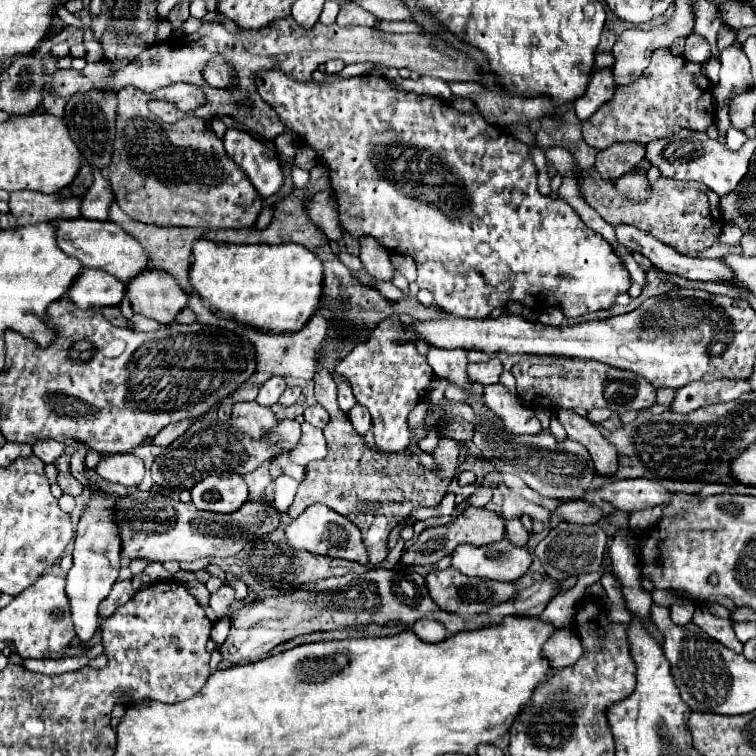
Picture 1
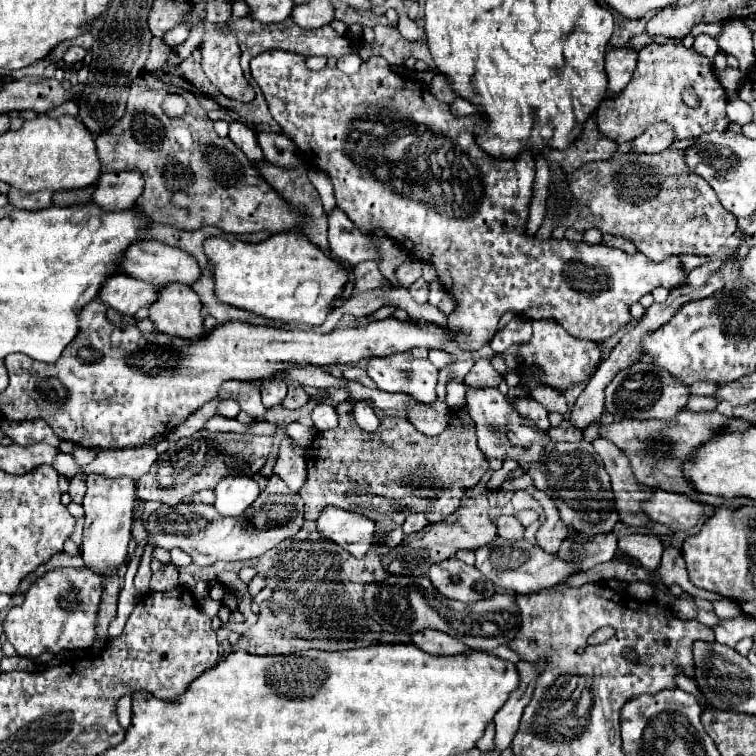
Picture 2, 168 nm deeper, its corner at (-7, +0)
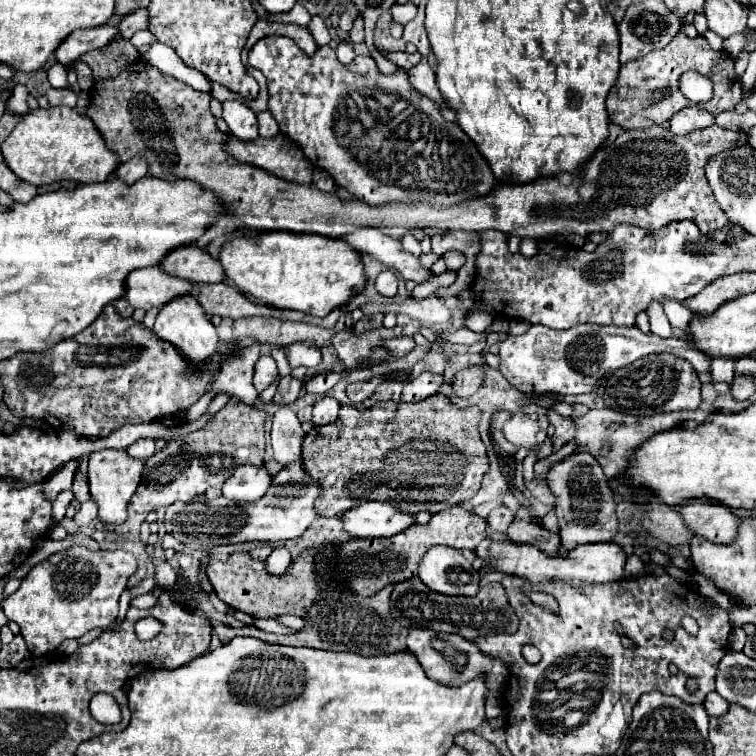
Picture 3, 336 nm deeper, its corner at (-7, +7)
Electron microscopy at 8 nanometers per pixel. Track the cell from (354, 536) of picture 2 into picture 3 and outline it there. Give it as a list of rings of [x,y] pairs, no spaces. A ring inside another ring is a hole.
[[[365,502],[341,516],[345,530],[359,538],[395,536],[409,528],[415,518],[403,514],[397,506],[389,502]]]

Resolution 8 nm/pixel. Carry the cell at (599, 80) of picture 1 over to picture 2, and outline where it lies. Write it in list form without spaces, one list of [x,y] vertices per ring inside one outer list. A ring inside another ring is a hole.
[[[619,47],[619,49],[613,49],[607,53],[607,59],[605,59],[605,71],[607,71],[607,79],[609,79],[607,99],[613,99],[613,95],[617,95],[617,91],[627,87],[629,79],[633,77],[635,65],[637,65],[637,53],[633,53],[633,51]]]

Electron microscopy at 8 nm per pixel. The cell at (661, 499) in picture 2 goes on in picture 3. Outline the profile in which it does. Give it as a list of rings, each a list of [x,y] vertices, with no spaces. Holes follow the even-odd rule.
[[[693,500],[685,506],[677,506],[675,510],[699,536],[713,544],[731,544],[737,538],[739,518],[721,504]]]

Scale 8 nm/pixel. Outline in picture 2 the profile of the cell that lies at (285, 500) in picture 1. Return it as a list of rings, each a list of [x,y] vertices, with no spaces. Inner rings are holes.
[[[287,439],[281,441],[279,459],[275,463],[275,473],[287,483],[293,493],[299,493],[305,483],[305,457],[291,447]]]

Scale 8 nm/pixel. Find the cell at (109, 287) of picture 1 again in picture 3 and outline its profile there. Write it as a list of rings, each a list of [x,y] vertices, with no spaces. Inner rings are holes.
[[[141,268],[127,276],[125,298],[133,308],[161,308],[167,302],[191,294],[193,282],[165,274],[161,268]]]

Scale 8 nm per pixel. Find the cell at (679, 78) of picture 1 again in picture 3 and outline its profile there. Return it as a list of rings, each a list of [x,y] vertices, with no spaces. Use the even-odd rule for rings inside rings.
[[[679,32],[669,46],[653,50],[647,56],[621,66],[619,80],[607,98],[609,120],[619,124],[623,130],[643,130],[655,124],[665,124],[669,116],[695,104],[689,102],[679,90],[679,78],[687,70],[695,70],[713,82],[713,98],[709,102],[699,102],[697,106],[713,114],[721,114],[725,110],[733,110],[735,104],[741,102],[741,82],[735,74],[733,58],[725,52],[713,52],[703,36],[687,38]]]

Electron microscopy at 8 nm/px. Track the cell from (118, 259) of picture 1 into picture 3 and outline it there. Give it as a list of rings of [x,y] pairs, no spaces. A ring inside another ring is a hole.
[[[183,246],[173,250],[165,256],[159,268],[169,272],[171,276],[179,276],[199,284],[217,284],[225,280],[221,262],[199,246]]]

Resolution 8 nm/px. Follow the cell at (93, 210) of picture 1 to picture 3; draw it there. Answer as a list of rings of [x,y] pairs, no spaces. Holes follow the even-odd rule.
[[[133,158],[133,160],[125,162],[125,164],[121,164],[115,170],[115,176],[121,178],[121,180],[125,180],[127,184],[135,184],[139,178],[147,176],[147,164],[141,158]]]

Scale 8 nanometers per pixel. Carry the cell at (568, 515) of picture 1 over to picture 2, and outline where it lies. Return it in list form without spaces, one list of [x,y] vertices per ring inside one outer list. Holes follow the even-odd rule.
[[[534,489],[533,492],[537,493],[533,496],[542,504],[545,512],[545,523],[541,525],[541,529],[537,531],[537,543],[549,551],[549,553],[555,553],[561,545],[561,541],[569,535],[569,527],[565,527],[565,523],[561,523],[561,517],[557,515],[557,509],[555,509],[555,503],[553,499],[547,495],[544,495],[545,491],[539,491]]]

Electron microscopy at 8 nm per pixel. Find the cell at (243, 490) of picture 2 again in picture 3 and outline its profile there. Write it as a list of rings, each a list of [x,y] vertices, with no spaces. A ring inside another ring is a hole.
[[[239,466],[233,476],[223,484],[223,496],[237,502],[253,502],[265,496],[273,476],[263,466]]]

